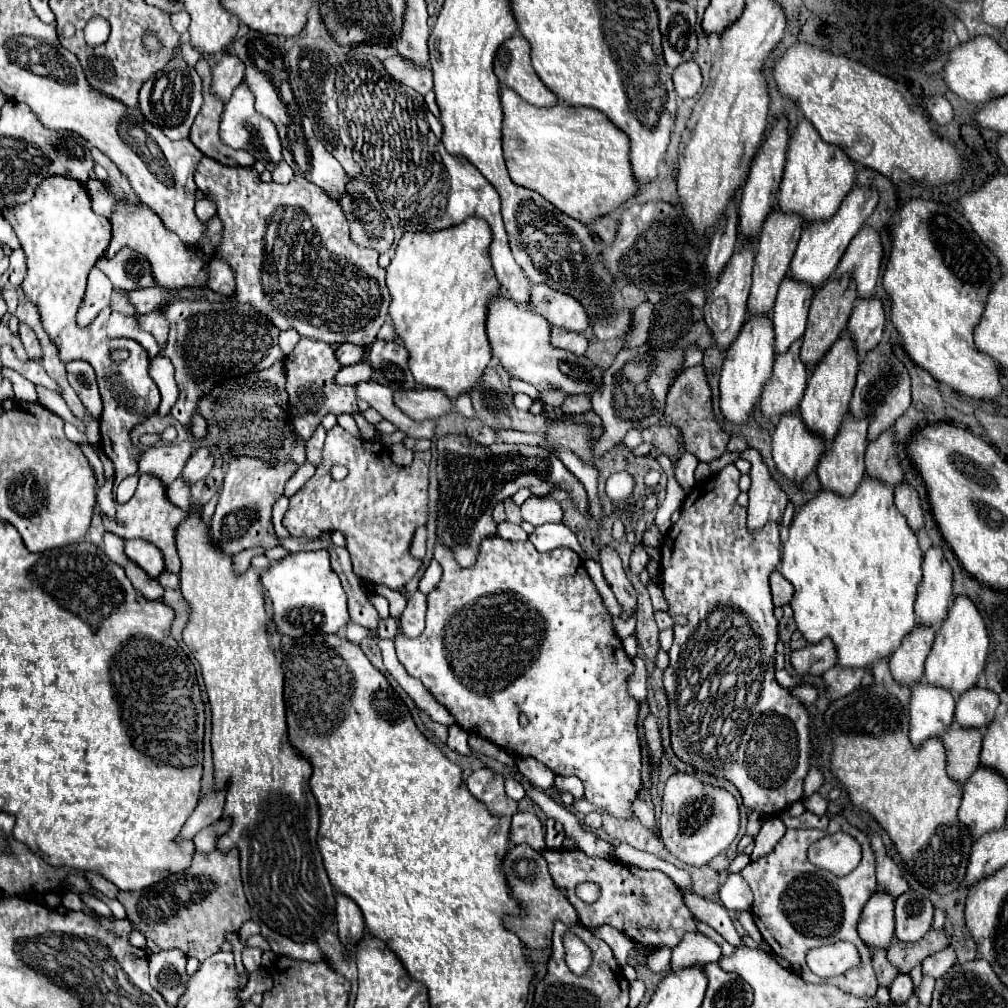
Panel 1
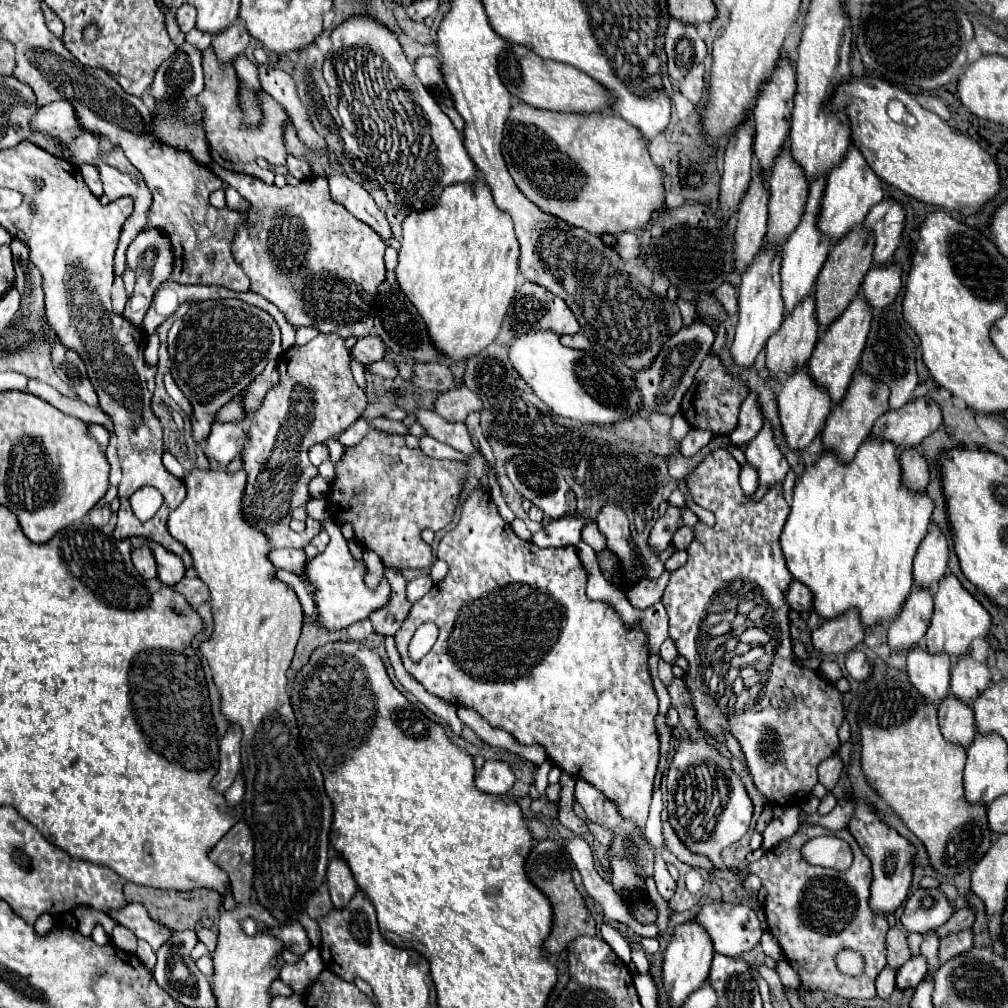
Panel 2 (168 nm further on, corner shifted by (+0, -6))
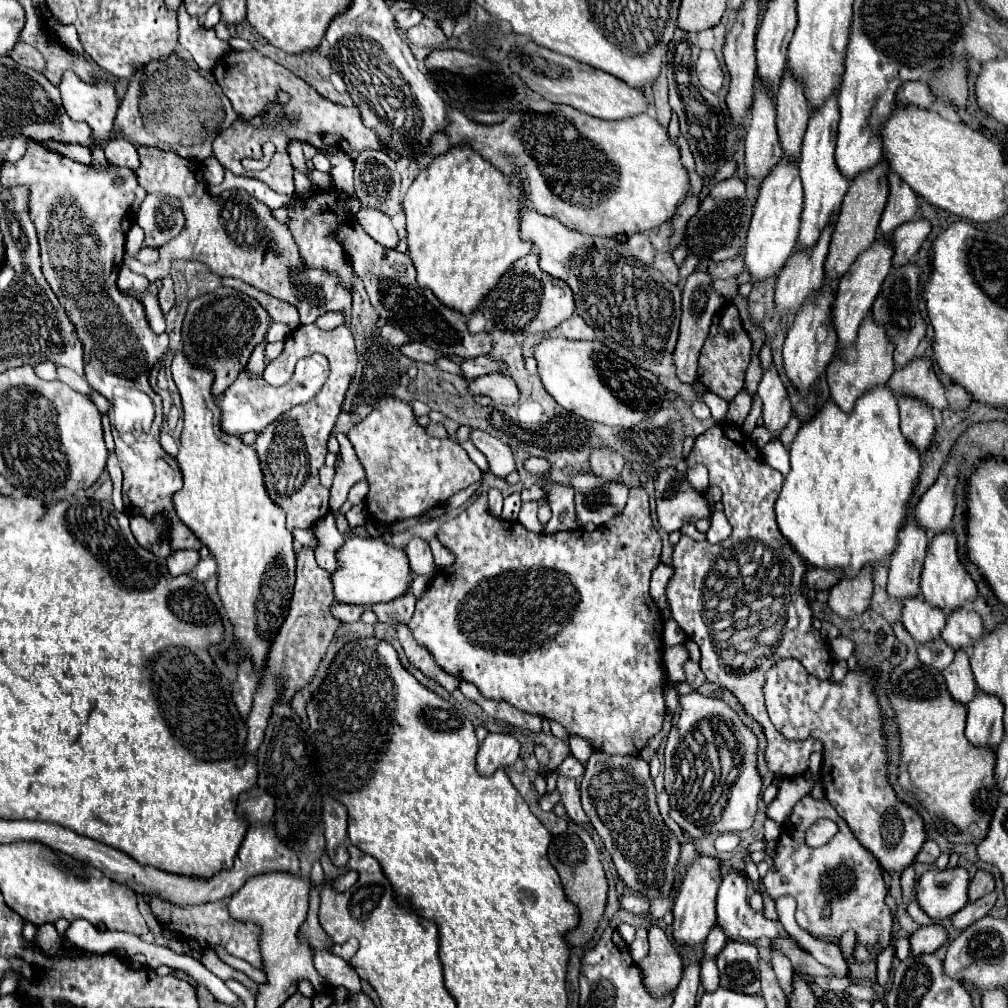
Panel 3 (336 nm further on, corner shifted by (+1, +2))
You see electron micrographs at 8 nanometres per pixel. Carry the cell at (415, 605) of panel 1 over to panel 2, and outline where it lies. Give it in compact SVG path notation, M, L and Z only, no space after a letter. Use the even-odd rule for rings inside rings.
M422 574L422 576L418 576L418 578L414 578L414 580L408 582L408 596L410 596L412 602L416 602L422 596L426 596L426 592L430 592L430 588L432 588L430 576Z

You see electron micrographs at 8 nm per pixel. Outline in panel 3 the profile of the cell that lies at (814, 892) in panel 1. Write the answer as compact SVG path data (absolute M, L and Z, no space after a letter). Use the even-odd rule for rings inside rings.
M805 796L795 804L791 816L781 824L773 866L763 878L763 884L773 900L781 896L795 898L797 924L813 938L833 942L839 940L847 930L853 930L857 934L853 952L857 964L875 962L879 954L893 942L893 914L885 904L887 888L883 882L883 870L879 868L875 856L859 844L845 820L837 816L827 800L813 800L811 796ZM821 818L833 820L839 826L839 832L829 844L811 848L805 844L805 832ZM825 904L831 908L829 918L823 916Z

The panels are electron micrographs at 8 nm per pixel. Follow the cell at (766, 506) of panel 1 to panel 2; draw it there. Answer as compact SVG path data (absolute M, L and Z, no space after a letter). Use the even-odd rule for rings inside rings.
M766 420L758 436L750 442L748 450L744 452L748 462L758 470L760 474L760 486L782 486L782 480L788 472L788 460L780 452L778 444L774 442L774 432L772 424Z

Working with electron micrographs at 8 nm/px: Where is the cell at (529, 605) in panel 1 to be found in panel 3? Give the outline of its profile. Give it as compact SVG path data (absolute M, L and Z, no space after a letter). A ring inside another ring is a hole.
M645 488L629 490L629 500L623 512L617 518L609 520L609 524L599 526L599 530L585 532L579 528L579 530L557 532L557 534L543 534L543 532L535 534L525 530L519 522L497 518L495 514L489 512L487 492L483 492L477 496L477 500L471 506L467 506L467 510L457 514L453 520L443 522L437 532L437 538L445 548L453 552L455 562L451 566L437 570L429 588L417 600L415 614L407 624L413 638L429 650L437 666L459 680L475 684L479 692L489 700L503 700L525 714L559 722L569 732L569 736L585 738L597 752L603 752L607 756L641 756L647 742L657 732L661 732L663 718L665 718L665 698L663 698L665 674L661 668L661 654L659 654L661 638L663 638L663 618L657 604L649 596L649 578L653 568L659 564L661 536L653 528Z

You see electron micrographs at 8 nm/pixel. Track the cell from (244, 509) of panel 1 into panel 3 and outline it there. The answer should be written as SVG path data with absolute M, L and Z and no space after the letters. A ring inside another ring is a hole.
M313 324L299 326L287 336L281 356L267 364L263 380L269 386L283 386L295 370L297 360L311 354L323 354L329 360L329 380L325 382L315 400L291 408L273 424L269 424L255 440L255 452L261 460L261 470L265 476L265 490L269 492L269 498L285 512L289 532L297 528L307 530L329 512L329 490L325 490L319 482L319 468L323 466L327 454L325 442L333 434L333 426L337 422L337 416L341 414L341 404L345 400L345 392L349 390L357 366L357 350L349 326L341 324L329 332L319 330Z

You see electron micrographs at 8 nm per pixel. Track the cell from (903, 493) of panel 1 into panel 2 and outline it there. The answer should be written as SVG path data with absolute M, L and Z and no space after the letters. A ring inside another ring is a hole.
M902 448L900 464L904 470L904 484L912 490L924 490L930 480L926 456L916 448Z

